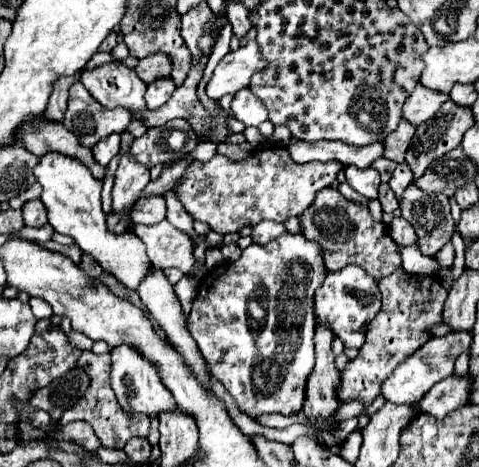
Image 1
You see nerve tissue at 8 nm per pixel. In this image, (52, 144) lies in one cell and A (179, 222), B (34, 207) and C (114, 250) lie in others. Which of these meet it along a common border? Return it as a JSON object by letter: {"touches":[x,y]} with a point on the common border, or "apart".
{"A":"apart","B":"apart","C":{"touches":[75,160]}}

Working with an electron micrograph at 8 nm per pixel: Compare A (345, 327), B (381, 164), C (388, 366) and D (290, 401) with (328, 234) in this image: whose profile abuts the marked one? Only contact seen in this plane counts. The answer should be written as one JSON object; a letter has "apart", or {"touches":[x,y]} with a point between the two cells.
{"A":{"touches":[356,265]},"B":"apart","C":{"touches":[389,275]},"D":{"touches":[319,249]}}

